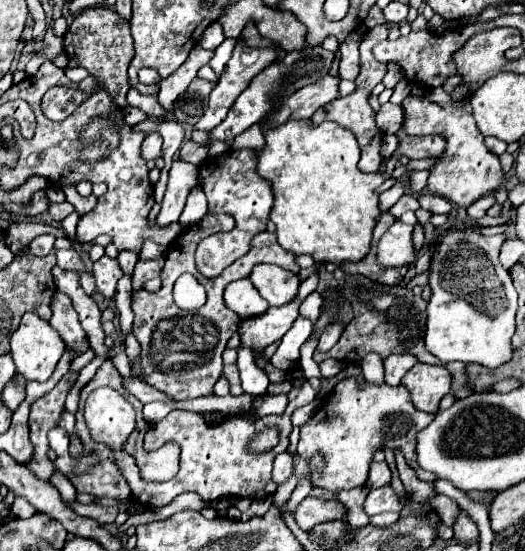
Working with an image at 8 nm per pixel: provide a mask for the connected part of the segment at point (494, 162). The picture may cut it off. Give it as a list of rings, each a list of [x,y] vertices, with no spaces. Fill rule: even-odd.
[[[407,96],[401,102],[405,110],[403,128],[405,134],[423,136],[423,134],[441,134],[447,140],[445,152],[435,160],[435,164],[429,168],[429,192],[435,196],[443,196],[451,202],[455,202],[461,208],[471,206],[477,198],[500,188],[504,179],[504,172],[499,158],[487,150],[483,142],[483,134],[477,130],[475,120],[465,108],[457,106],[439,106],[435,102],[429,102],[421,96]]]

